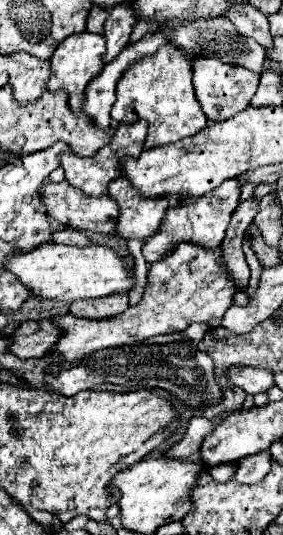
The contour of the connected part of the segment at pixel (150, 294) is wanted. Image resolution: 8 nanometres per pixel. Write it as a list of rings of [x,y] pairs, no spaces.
[[[179,243],[167,257],[151,265],[141,301],[127,307],[119,317],[107,321],[87,321],[71,313],[53,317],[61,327],[61,337],[55,347],[47,351],[47,357],[57,359],[47,367],[47,373],[59,375],[63,369],[87,359],[99,349],[143,341],[161,333],[177,333],[187,329],[191,323],[207,323],[215,317],[223,317],[233,303],[233,293],[235,285],[221,265],[221,249],[203,249],[193,243]]]

